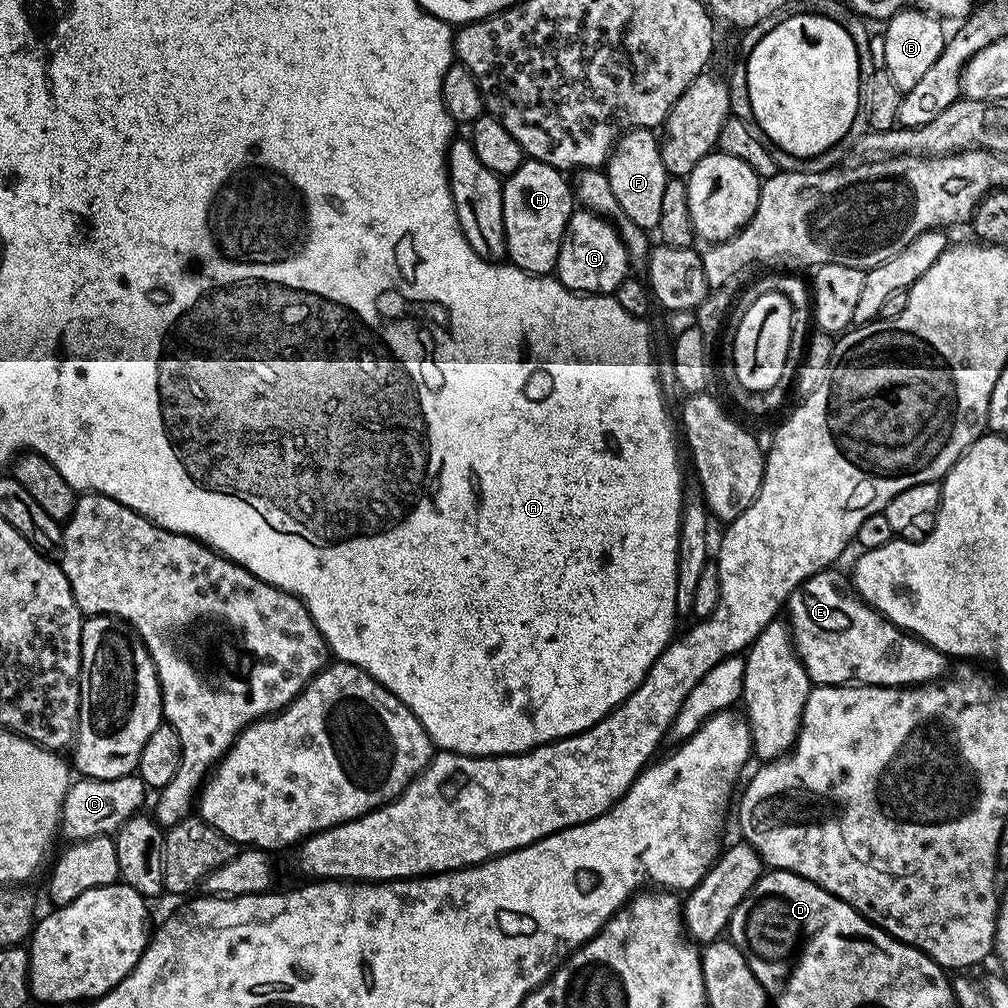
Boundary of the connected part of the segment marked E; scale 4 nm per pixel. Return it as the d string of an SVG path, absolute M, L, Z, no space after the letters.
M836 571L819 572L806 583L799 584L786 605L786 623L792 633L792 645L813 685L851 682L907 688L939 681L947 673L944 671L950 664L949 657L913 633L902 631L870 607L856 593L849 577Z

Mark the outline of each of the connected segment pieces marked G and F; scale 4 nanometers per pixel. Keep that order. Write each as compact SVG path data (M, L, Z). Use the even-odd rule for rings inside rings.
M576 210L564 231L564 241L558 250L555 279L572 292L606 296L615 293L616 287L630 274L630 261L617 225L599 212Z
M628 128L625 136L615 141L611 156L608 157L606 175L618 206L622 206L624 216L634 222L634 226L645 230L655 230L658 217L662 215L662 194L670 179L662 166L661 141L651 128Z

